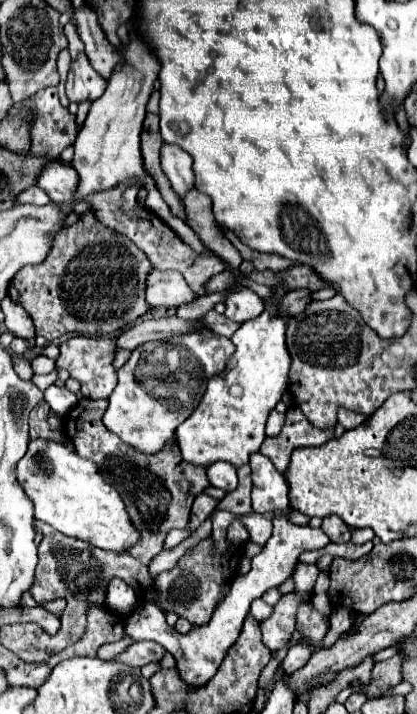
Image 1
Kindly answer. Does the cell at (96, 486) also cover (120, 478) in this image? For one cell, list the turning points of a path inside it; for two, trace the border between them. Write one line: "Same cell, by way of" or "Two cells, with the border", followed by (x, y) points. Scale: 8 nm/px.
Two cells, with the border (75, 451), (81, 457), (96, 463), (105, 481), (110, 482), (119, 491), (133, 525), (136, 525), (136, 528), (139, 530)

